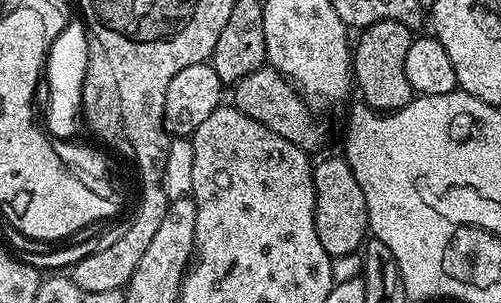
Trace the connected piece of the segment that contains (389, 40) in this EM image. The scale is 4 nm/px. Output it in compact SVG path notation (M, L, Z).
M382 20L359 31L360 39L355 39L352 52L352 73L354 86L362 97L363 105L377 112L395 112L412 101L414 91L410 80L406 80L406 52L414 32L398 20Z

